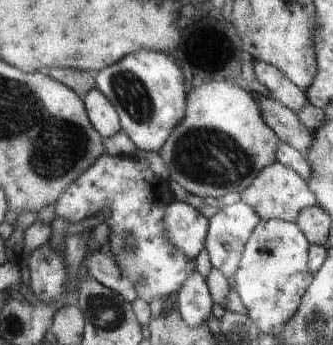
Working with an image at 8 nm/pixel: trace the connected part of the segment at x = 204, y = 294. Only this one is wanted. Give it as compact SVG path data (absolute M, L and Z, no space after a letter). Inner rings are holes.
M196 267L177 292L177 297L175 307L190 326L206 322L212 313L214 301L211 292L206 279Z

